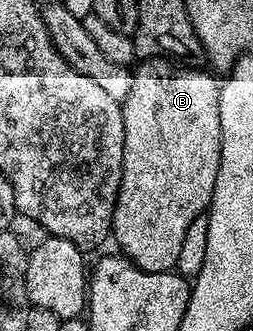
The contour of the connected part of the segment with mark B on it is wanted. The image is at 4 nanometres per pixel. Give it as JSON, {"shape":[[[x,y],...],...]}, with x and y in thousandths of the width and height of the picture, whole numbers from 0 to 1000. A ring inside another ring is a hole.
{"shape":[[[581,175],[561,190],[530,208],[518,269],[478,308],[494,369],[486,523],[439,698],[447,725],[470,734],[466,758],[557,816],[672,822],[696,807],[747,683],[830,631],[842,562],[858,562],[858,502],[874,502],[874,254],[830,215],[783,218],[783,202],[711,199],[660,175]]]}

